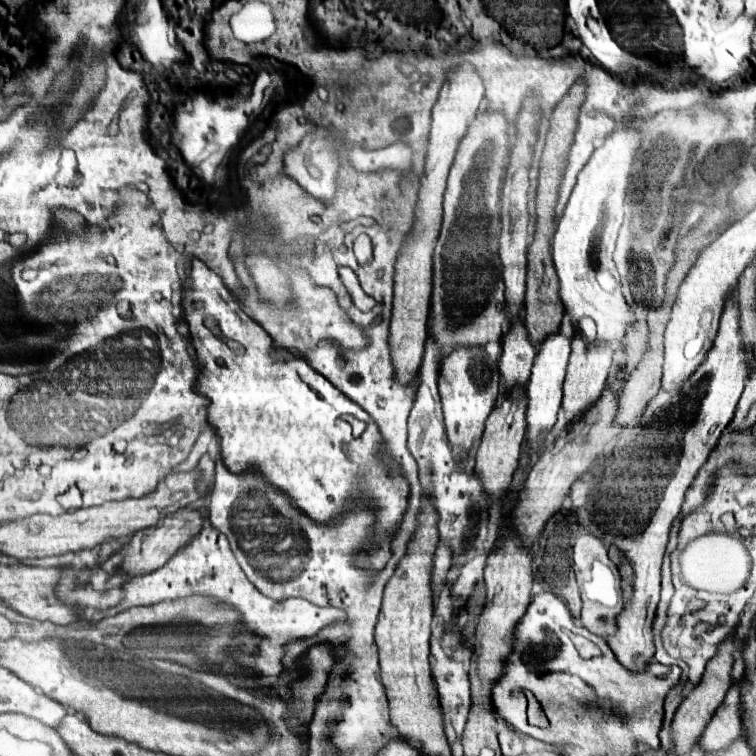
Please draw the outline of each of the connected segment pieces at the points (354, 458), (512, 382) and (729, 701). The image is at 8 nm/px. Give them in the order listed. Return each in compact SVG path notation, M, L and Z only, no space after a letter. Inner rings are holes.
M192 260L188 284L192 292L184 296L184 302L182 302L184 316L190 324L192 346L196 348L196 356L202 362L200 384L196 386L196 390L208 396L210 400L208 422L216 428L216 432L222 438L220 446L222 446L224 464L232 472L244 472L250 466L260 470L270 484L284 490L294 500L294 506L304 510L312 520L320 524L332 522L338 516L342 516L354 496L370 498L372 504L378 508L378 524L376 524L378 546L370 550L374 556L372 568L374 570L384 568L390 556L390 546L388 546L390 534L400 524L402 514L406 512L408 486L404 480L400 484L398 480L390 480L386 476L388 468L396 468L396 464L376 460L380 434L374 420L358 404L354 404L340 390L336 390L322 374L314 372L302 356L282 352L276 346L274 338L260 324L256 324L248 314L242 312L240 302L226 288L222 278L216 272L212 272L204 262ZM194 300L200 300L204 306L194 308L192 306ZM206 318L214 318L214 324L216 324L214 330L206 326ZM346 416L354 416L368 424L358 438L352 434L352 426L346 420Z
M522 318L508 326L508 332L502 336L502 352L498 356L498 368L504 378L506 396L520 386L526 388L530 380L530 370L536 358L536 348L532 348Z
M744 676L730 688L724 702L720 704L720 708L714 712L712 720L708 722L702 734L702 742L700 742L700 748L704 748L706 752L726 748L740 736L742 732L742 712L740 712L742 686L744 686Z

